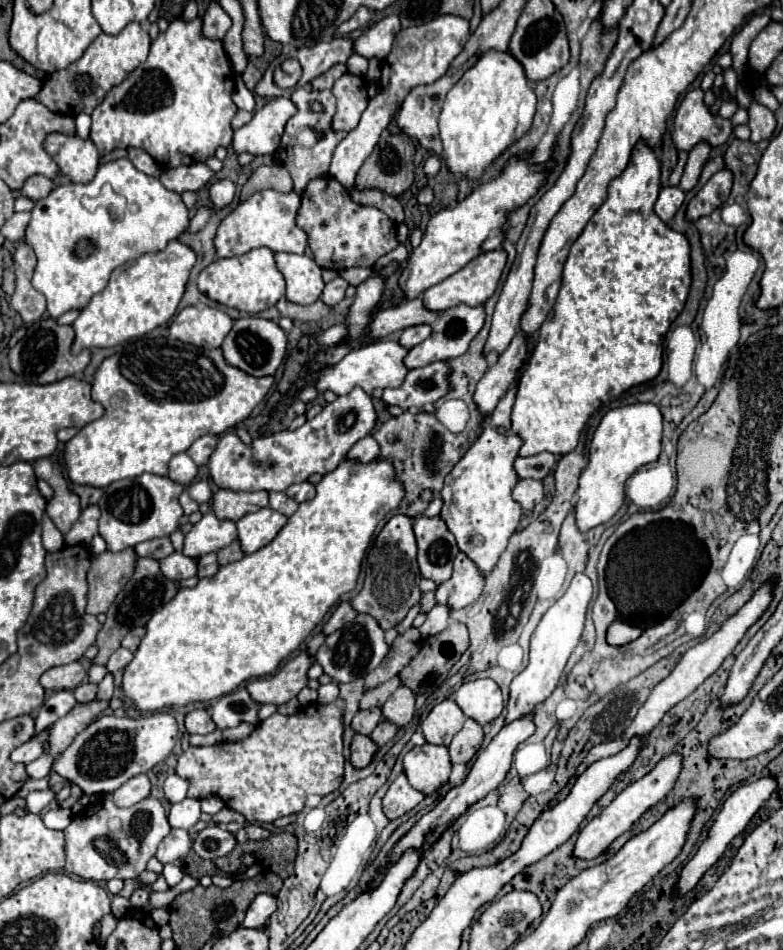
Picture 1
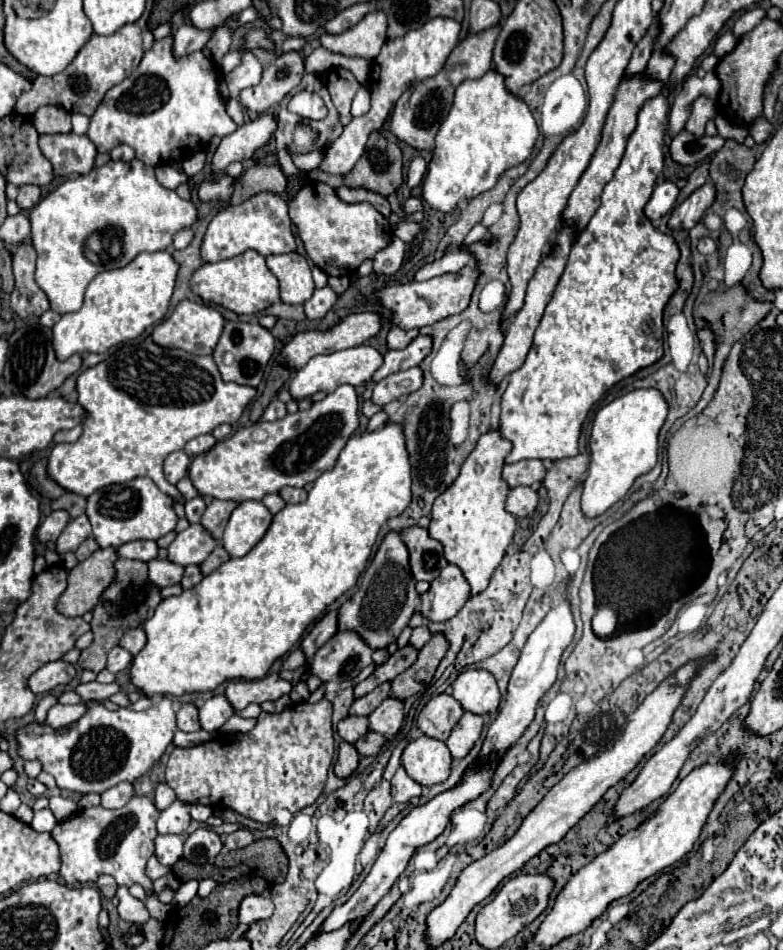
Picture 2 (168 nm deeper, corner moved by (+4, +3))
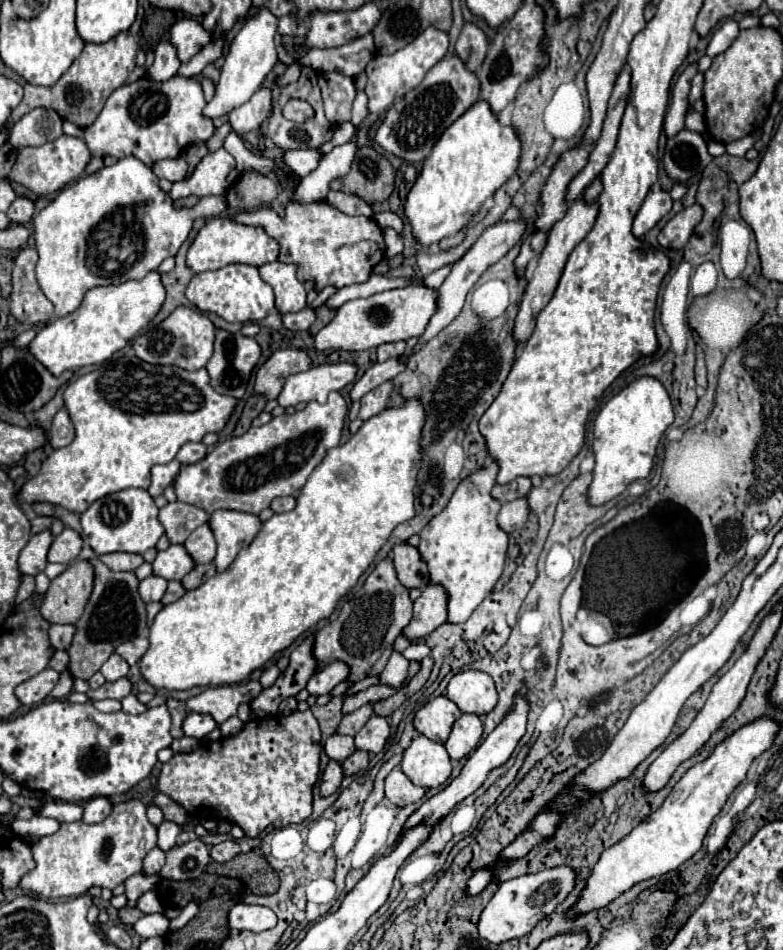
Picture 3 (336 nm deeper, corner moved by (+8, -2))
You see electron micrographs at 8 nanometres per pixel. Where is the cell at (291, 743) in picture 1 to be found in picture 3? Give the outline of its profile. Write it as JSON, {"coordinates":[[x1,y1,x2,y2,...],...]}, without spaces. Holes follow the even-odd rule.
{"coordinates":[[310,709,268,719,252,719,234,737,220,737,218,741,206,741,196,751,176,753,162,765,158,789,182,805,190,817,226,819,240,825,248,837,258,837,268,825,286,827,290,823,302,823,310,817,312,789,320,773,320,753,320,725]]}

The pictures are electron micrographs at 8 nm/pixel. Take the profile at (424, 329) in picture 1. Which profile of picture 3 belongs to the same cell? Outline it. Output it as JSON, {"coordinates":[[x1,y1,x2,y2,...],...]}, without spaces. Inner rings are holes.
{"coordinates":[[406,341,398,343,384,343,378,347,378,361,386,361,390,357,400,357,406,353]]}

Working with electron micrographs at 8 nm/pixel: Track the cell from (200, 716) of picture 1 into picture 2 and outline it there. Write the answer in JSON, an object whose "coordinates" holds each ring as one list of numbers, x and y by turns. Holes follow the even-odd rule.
{"coordinates":[[182,704,182,708,178,710,178,728,182,732,196,732,196,730,200,730,198,708,194,704]]}

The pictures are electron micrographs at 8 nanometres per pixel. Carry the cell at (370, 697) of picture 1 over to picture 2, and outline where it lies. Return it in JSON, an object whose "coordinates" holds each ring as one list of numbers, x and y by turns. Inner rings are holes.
{"coordinates":[[390,682,380,684,370,694,354,700,354,704,350,706,350,716,368,716,370,712,374,712,382,704,382,700,388,698,388,694,390,694]]}

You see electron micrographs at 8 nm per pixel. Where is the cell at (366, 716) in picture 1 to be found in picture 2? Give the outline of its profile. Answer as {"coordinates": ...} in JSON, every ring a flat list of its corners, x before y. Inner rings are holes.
{"coordinates":[[348,716,342,722,338,722,338,734,344,742,348,744,356,744,358,738,362,738,368,732,368,724,366,718,356,718,356,716]]}

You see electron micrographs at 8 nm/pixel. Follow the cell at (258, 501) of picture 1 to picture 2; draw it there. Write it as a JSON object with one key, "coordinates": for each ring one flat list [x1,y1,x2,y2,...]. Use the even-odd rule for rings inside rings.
{"coordinates":[[212,500,206,508,206,512,202,514,202,520,200,524,204,526,204,530,214,538,214,540,220,540,222,538,222,532,224,532,224,526,230,518,230,512,236,508,236,502,230,502,230,500]]}

